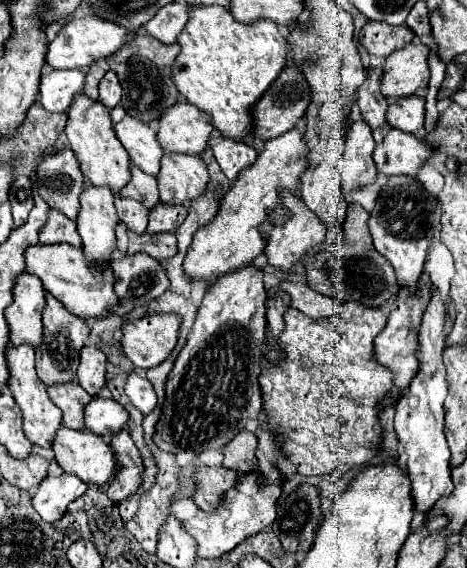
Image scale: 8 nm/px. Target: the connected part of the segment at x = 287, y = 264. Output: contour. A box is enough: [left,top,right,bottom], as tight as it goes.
[261,191,327,273]

